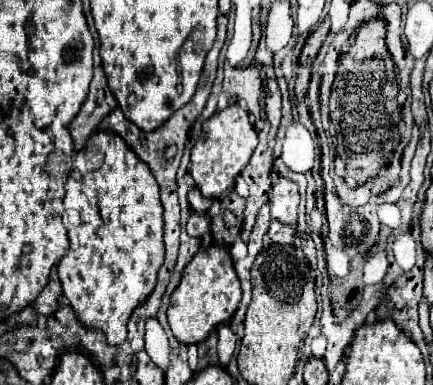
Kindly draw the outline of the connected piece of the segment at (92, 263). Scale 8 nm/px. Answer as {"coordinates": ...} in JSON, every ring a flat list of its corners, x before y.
{"coordinates":[[94,132,86,150,78,150,74,156,74,168,68,174,64,196,62,222,68,230,68,252,58,262,58,276,62,282,62,292,70,306,78,314,80,322,90,328,100,328,106,332,110,344,120,344,126,338,126,322,132,310,146,300,154,290,156,272,164,260,162,242,162,204,158,194,158,184,146,164,130,150,118,134]]}

